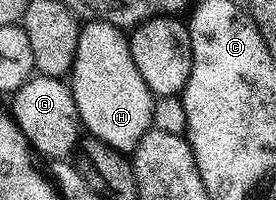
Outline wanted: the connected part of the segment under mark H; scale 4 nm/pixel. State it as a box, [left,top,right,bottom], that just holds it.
[67,21,154,153]

